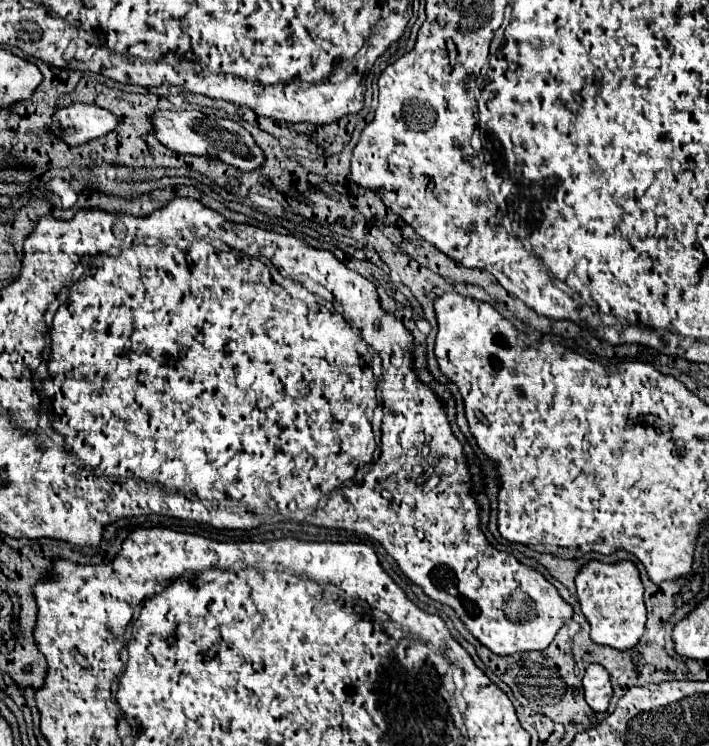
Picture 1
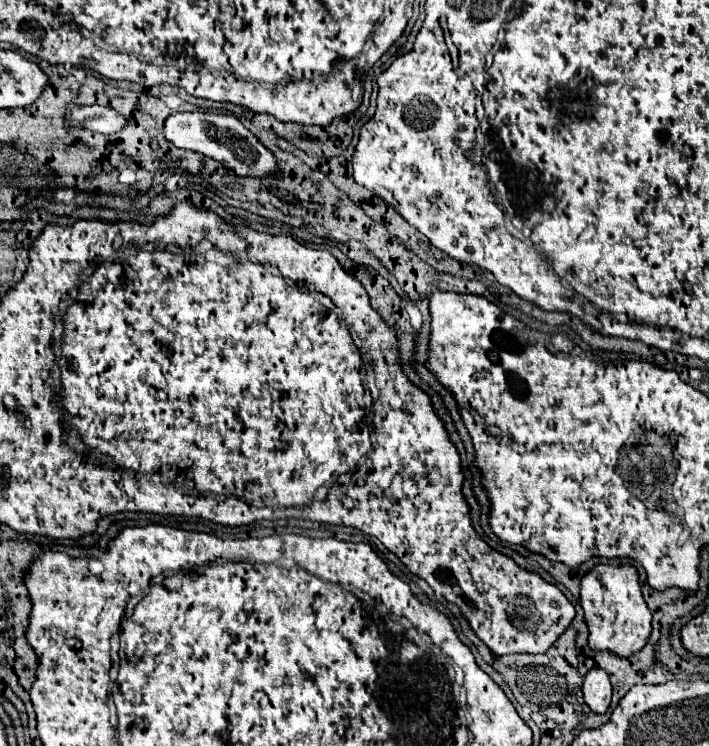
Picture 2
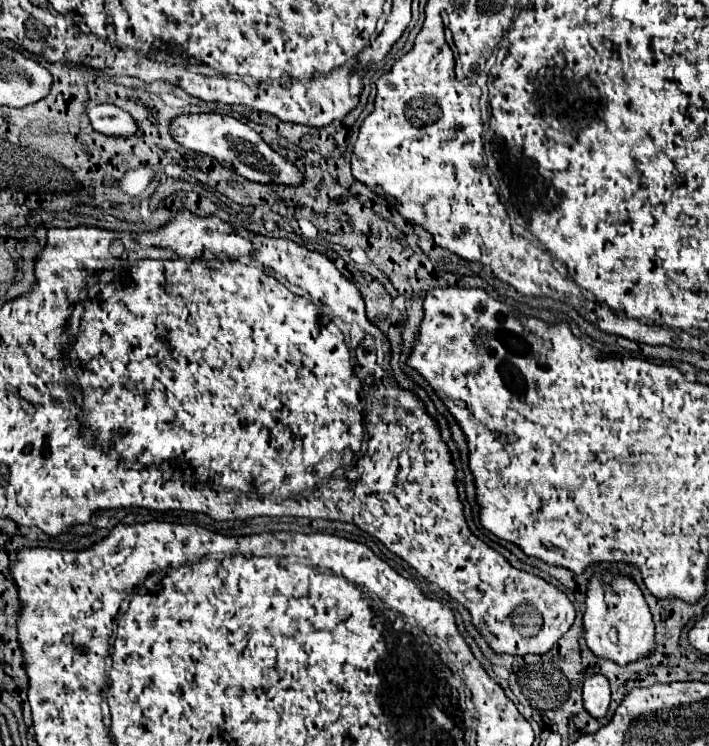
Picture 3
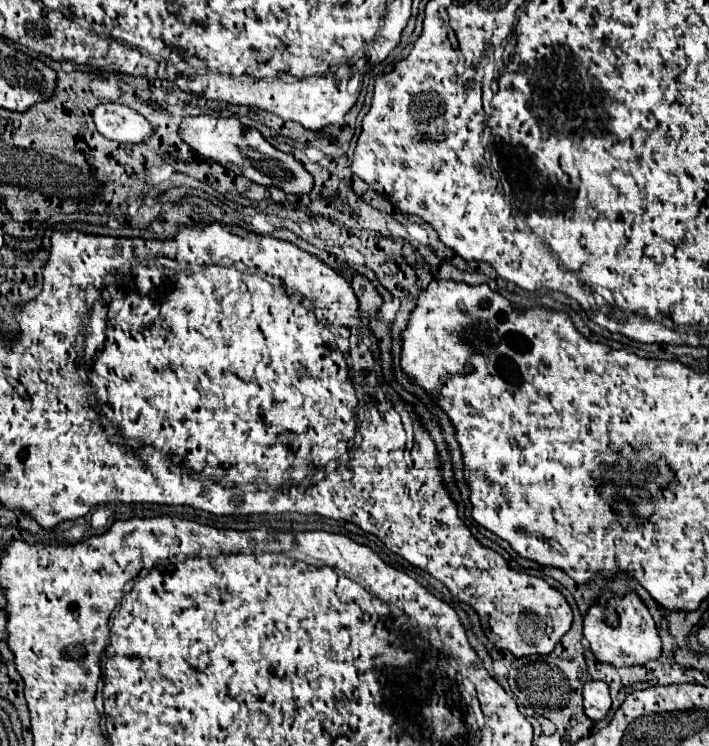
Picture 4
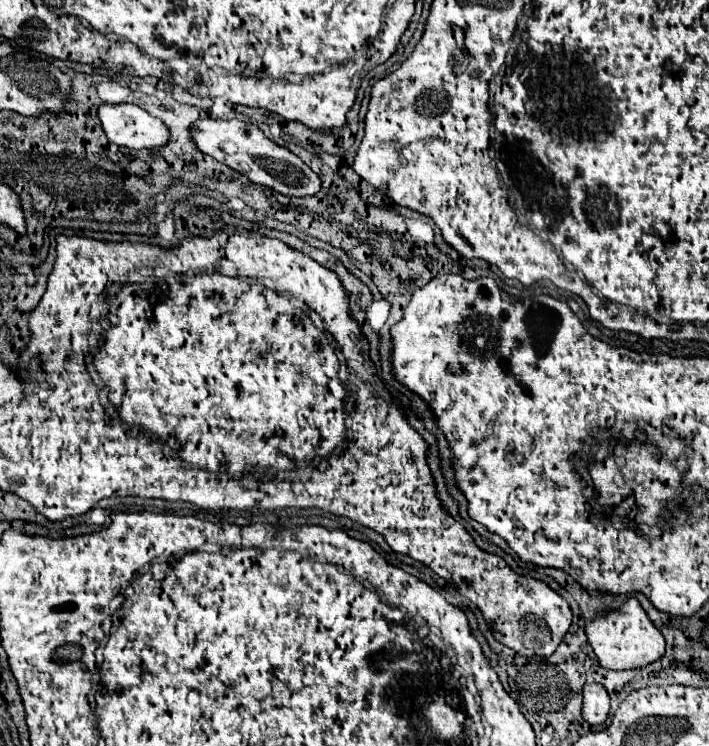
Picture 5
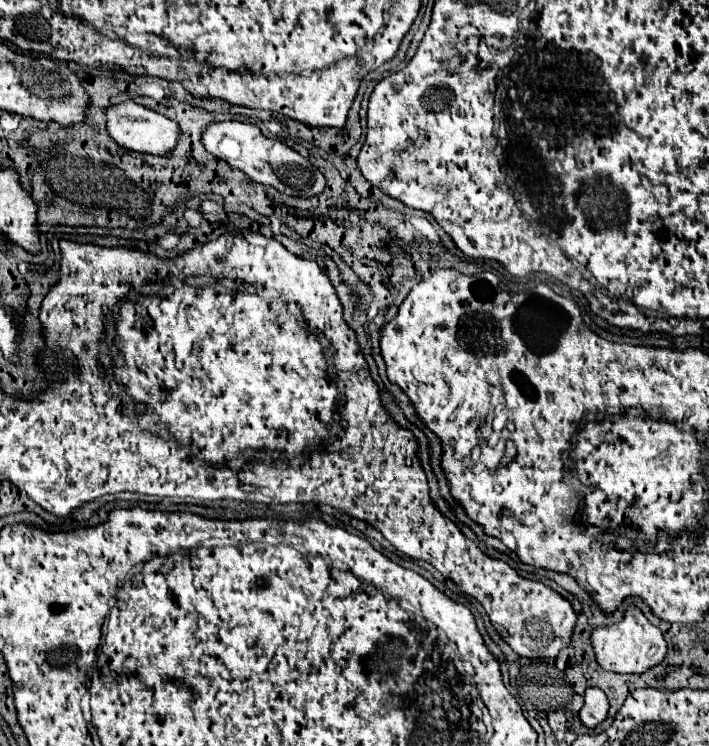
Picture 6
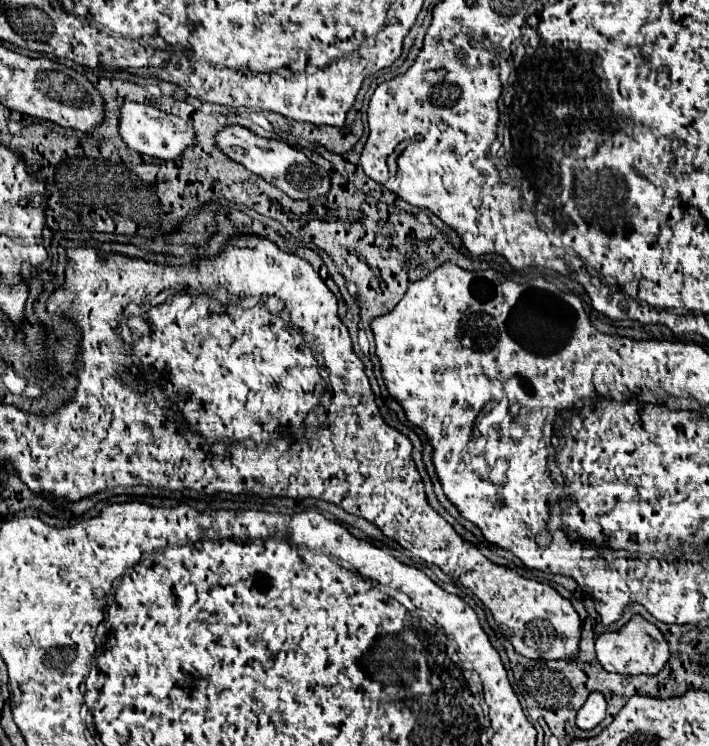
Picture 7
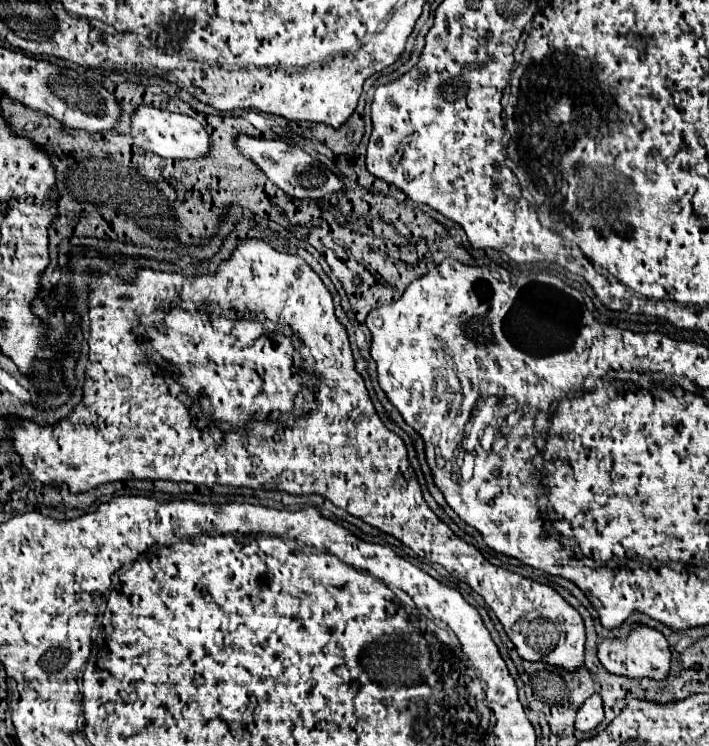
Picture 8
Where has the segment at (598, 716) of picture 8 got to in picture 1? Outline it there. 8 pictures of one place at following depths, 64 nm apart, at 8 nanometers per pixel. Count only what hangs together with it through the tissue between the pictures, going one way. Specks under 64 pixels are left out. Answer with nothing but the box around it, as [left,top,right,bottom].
[584,664,612,712]

